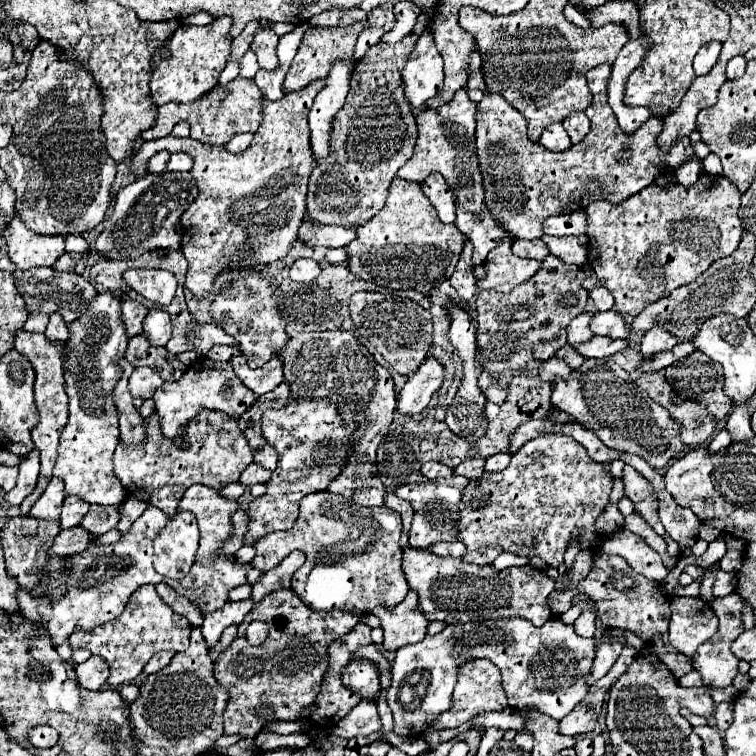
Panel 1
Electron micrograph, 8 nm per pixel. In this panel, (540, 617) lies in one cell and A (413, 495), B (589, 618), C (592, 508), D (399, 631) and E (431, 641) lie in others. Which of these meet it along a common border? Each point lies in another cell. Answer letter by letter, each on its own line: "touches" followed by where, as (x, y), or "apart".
A: touches (417, 547)
B: apart
C: touches (474, 562)
D: touches (418, 604)
E: touches (502, 618)

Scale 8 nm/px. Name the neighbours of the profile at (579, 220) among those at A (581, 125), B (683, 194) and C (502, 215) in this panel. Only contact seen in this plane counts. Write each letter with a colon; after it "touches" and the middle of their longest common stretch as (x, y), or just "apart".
A: apart
B: touches (586, 220)
C: touches (559, 214)

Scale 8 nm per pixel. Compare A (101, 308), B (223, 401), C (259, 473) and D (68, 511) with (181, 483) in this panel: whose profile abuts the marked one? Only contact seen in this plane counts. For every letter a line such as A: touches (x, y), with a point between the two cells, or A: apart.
A: touches (115, 473)
B: touches (187, 425)
C: touches (243, 470)
D: apart

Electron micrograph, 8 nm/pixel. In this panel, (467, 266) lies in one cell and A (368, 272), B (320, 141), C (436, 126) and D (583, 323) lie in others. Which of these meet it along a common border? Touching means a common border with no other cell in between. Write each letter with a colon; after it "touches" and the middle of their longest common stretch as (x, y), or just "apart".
A: touches (458, 260)
B: apart
C: touches (472, 250)
D: apart

